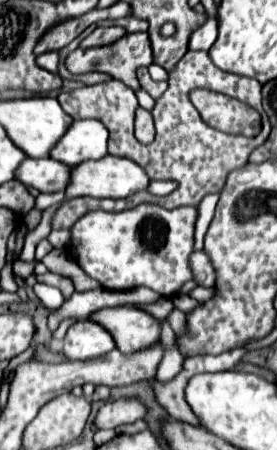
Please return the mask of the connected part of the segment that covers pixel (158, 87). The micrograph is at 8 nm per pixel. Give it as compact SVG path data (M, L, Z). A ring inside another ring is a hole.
M140 68L138 70L138 80L140 80L140 86L156 100L158 96L162 96L162 92L168 88L168 84L166 82L154 82L152 78L150 78L150 74L148 74L148 68Z

